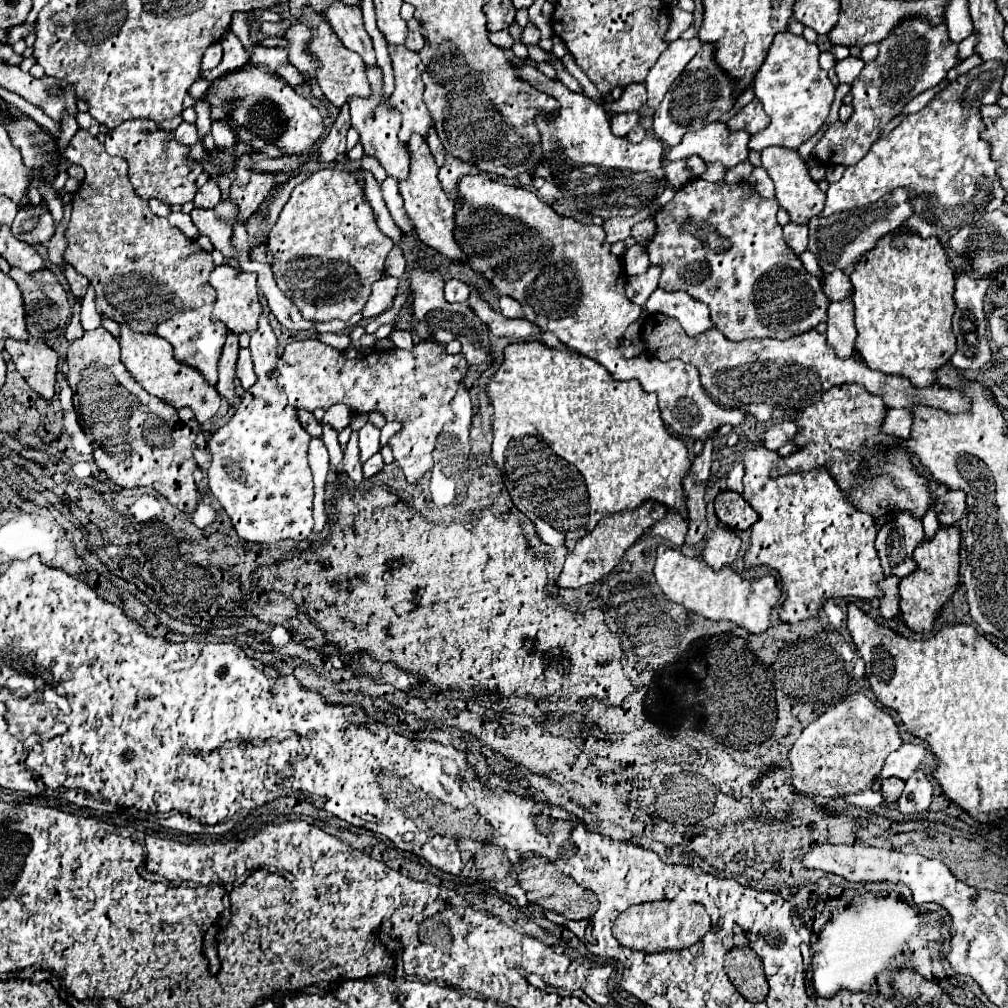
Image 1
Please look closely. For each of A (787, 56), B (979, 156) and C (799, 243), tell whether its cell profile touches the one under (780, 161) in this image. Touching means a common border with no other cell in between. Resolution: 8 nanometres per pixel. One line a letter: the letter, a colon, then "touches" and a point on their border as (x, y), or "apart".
A: touches (779, 146)
B: touches (824, 204)
C: touches (799, 223)

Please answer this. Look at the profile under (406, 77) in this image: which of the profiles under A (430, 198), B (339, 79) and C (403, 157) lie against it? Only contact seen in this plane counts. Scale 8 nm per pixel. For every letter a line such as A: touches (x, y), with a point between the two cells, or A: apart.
A: touches (416, 135)
B: apart
C: touches (399, 123)

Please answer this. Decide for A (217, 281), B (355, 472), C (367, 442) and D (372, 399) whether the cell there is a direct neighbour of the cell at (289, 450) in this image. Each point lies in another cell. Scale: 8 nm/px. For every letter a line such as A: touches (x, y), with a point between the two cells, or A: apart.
A: touches (257, 323)
B: apart
C: apart
D: touches (280, 388)

